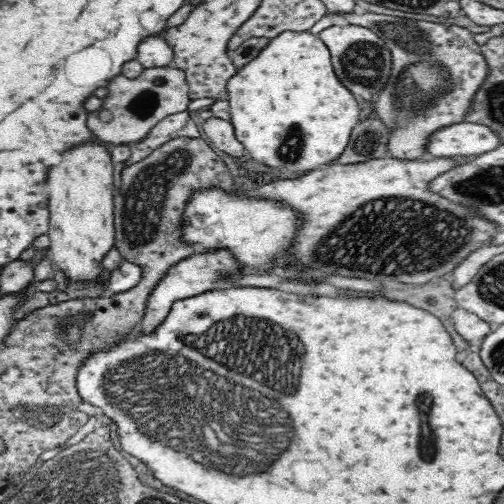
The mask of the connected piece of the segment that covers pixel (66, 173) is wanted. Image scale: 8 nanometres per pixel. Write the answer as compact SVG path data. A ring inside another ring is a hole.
M86 142L82 146L74 146L66 152L62 152L62 162L58 166L50 168L48 174L48 192L50 192L50 248L48 248L48 258L52 264L72 280L80 282L90 282L98 280L100 282L100 272L104 270L102 260L110 250L116 246L116 226L114 226L114 184L112 184L112 174L114 172L114 160L110 156L108 144L96 144L96 142Z

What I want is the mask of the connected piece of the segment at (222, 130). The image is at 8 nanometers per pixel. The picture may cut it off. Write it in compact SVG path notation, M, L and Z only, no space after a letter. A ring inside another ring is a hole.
M208 118L202 126L206 140L210 140L210 144L214 146L214 150L222 150L234 158L244 156L244 144L236 138L236 130L234 124L222 118Z

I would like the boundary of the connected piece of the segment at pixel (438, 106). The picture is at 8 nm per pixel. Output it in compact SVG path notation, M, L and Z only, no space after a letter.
M338 14L344 16L348 24L364 26L378 34L386 46L392 52L392 78L388 80L388 86L378 94L376 100L376 112L384 120L384 124L390 130L390 152L398 160L422 160L424 152L428 152L428 142L430 136L436 130L442 130L444 126L454 126L464 122L472 102L474 94L482 88L490 74L490 66L486 58L482 56L482 46L474 42L474 34L470 34L466 28L460 26L442 26L434 22L424 22L424 20L408 20L408 18L394 18L394 16L384 16L384 14Z

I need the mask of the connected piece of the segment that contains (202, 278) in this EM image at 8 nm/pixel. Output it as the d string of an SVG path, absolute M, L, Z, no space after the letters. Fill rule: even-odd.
M198 252L190 258L180 260L176 266L170 266L170 270L164 274L164 278L158 282L158 286L154 286L154 292L148 298L146 314L142 320L142 332L154 334L154 330L158 330L158 326L162 326L162 322L170 316L170 308L174 306L174 302L182 302L182 300L194 298L202 292L214 290L214 284L224 282L222 280L224 274L236 274L236 272L238 272L238 268L236 268L236 262L230 252Z

